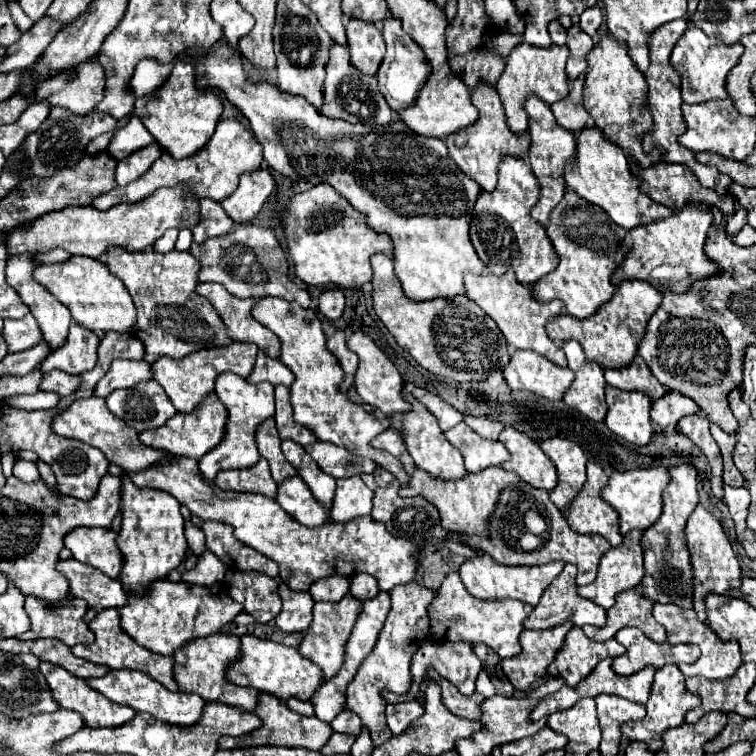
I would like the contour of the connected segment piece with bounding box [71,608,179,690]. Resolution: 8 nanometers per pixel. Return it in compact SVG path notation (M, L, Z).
M107 608L105 612L99 612L91 622L89 628L95 634L95 642L93 644L81 644L81 646L73 646L71 652L83 660L95 662L95 664L105 664L111 670L115 668L129 668L129 670L141 670L145 674L149 674L151 678L159 680L165 688L169 690L179 690L177 680L173 678L173 656L163 656L163 654L155 654L149 652L147 648L141 648L129 634L123 632L121 628L121 616L117 608Z

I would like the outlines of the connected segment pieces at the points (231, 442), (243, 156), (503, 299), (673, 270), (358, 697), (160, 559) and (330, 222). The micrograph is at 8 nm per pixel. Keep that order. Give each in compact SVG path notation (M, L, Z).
M225 372L217 378L215 394L229 412L229 424L225 426L225 440L221 440L221 444L215 448L215 452L209 452L209 456L203 456L199 460L199 470L201 470L203 478L209 482L213 482L217 472L221 472L221 470L251 468L253 464L257 464L259 462L259 450L255 444L257 426L275 416L273 384L251 384L237 374Z
M221 120L215 128L213 140L209 140L209 144L205 148L201 148L201 152L197 152L197 156L191 156L189 160L173 160L173 156L163 152L161 158L151 164L149 172L145 172L141 178L129 182L123 188L113 188L109 192L103 192L101 196L97 196L91 202L91 206L97 210L109 210L111 206L121 204L121 202L139 202L145 196L151 196L157 188L175 186L179 182L185 182L197 198L211 198L215 202L219 202L219 200L223 200L223 196L229 196L237 188L239 178L243 174L259 170L261 160L263 160L261 144L257 144L257 140L253 140L253 134L237 120Z
M505 272L505 276L493 276L493 274L473 276L473 274L469 274L469 276L465 276L465 288L467 288L467 296L497 322L497 326L503 332L509 346L515 346L517 350L535 350L541 356L545 356L547 360L551 360L553 364L557 364L561 368L567 366L563 350L547 336L547 330L545 330L547 322L551 322L563 314L561 300L553 300L547 304L535 300L535 296L531 294L531 288L517 284L513 272Z
M687 204L671 218L629 230L625 244L629 244L631 250L625 258L625 264L621 264L621 268L617 268L617 272L613 274L613 284L619 286L623 280L643 280L659 292L665 292L669 288L675 294L685 294L693 288L695 282L711 276L721 276L721 266L709 260L709 256L705 254L705 240L711 222L713 214L709 212L707 204Z
M417 582L401 584L401 586L393 588L389 594L391 594L391 610L389 610L389 616L385 620L385 626L379 634L375 648L363 660L353 682L347 686L347 700L345 700L345 706L343 706L343 710L349 710L349 712L353 712L361 718L363 726L371 734L373 748L385 744L393 736L387 722L385 722L387 720L385 718L387 702L385 702L381 692L389 690L389 692L395 692L395 694L405 694L409 690L411 656L417 652L419 644L429 636L427 608L429 608L429 604L433 604L433 598L435 598L435 594L429 588L419 586Z
M125 474L121 514L123 524L117 536L117 546L123 556L123 568L119 582L127 594L141 598L147 594L153 582L165 580L167 574L185 560L187 540L183 534L183 516L179 512L179 502L169 492L137 488Z
M317 184L307 192L295 194L289 206L289 212L283 216L289 254L295 262L295 274L307 284L313 286L337 286L337 288L353 288L359 290L363 284L371 282L371 256L373 254L389 254L393 256L393 242L385 232L377 232L367 224L367 216L355 210L337 190L329 184Z

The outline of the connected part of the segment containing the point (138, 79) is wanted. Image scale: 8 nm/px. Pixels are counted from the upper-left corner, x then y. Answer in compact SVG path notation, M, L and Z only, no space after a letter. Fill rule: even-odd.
M155 58L141 60L135 66L133 78L129 82L129 92L135 98L143 98L157 92L157 88L161 88L169 78L171 70L173 70L173 64L159 64Z

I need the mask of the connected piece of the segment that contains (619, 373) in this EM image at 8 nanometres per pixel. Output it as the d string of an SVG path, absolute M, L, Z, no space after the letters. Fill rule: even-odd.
M637 358L633 366L621 368L621 370L605 370L605 380L609 386L615 386L619 390L637 390L647 394L651 400L659 400L667 394L667 390L655 380L649 366Z

